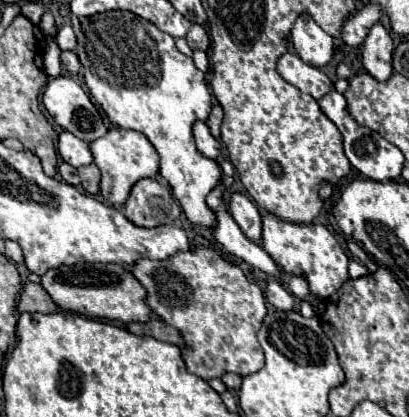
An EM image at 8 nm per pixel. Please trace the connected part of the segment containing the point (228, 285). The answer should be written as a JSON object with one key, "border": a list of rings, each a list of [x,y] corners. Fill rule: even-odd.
{"border":[[[199,246],[193,248],[193,252],[177,252],[177,256],[171,256],[169,260],[141,260],[141,264],[133,264],[133,268],[129,270],[145,286],[153,312],[165,324],[177,328],[185,336],[189,348],[183,350],[183,358],[189,372],[197,374],[203,380],[213,380],[221,378],[225,372],[247,376],[261,370],[263,356],[257,342],[257,330],[261,328],[267,314],[267,303],[261,288],[255,282],[247,280],[235,264],[227,262],[219,252]]]}

